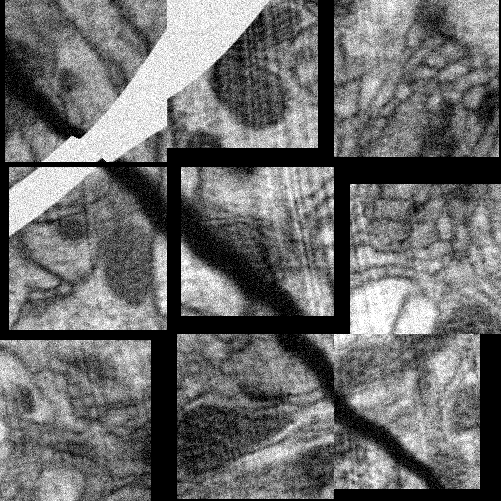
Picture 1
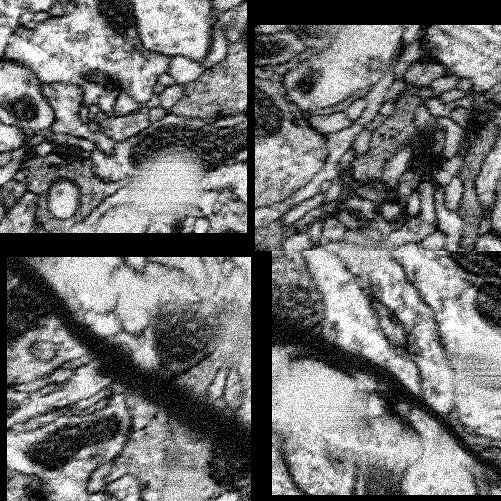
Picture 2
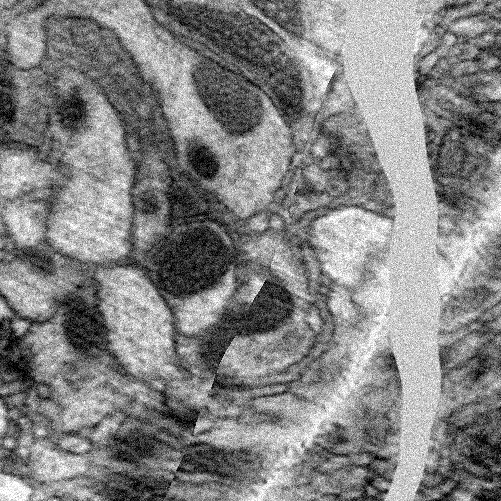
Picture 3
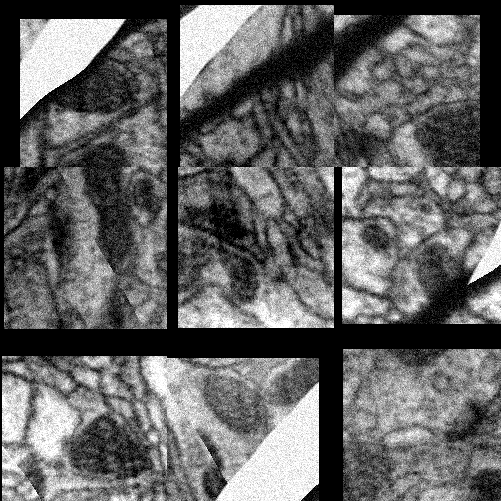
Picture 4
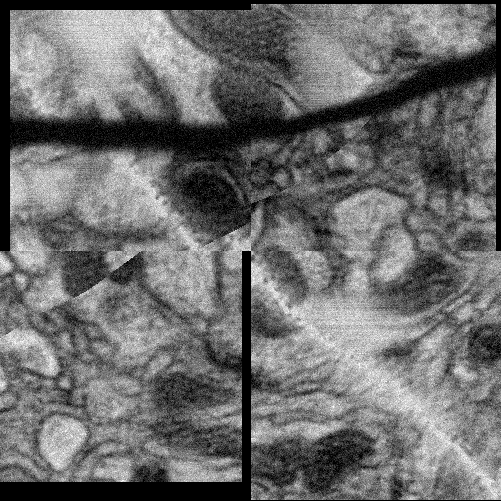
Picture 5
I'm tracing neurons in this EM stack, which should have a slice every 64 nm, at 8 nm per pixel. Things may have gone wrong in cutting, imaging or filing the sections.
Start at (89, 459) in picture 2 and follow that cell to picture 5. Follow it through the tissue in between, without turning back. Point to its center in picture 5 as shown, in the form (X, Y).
(302, 456)

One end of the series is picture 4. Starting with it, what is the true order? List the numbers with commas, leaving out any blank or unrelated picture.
4, 2, 1, 5, 3

